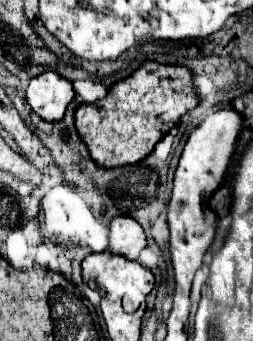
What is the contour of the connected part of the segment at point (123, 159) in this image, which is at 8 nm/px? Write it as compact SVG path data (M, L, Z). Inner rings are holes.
M146 61L130 77L110 87L108 95L76 109L76 131L86 143L90 157L104 169L138 163L152 153L154 145L180 121L184 113L198 105L190 69L180 65L160 65Z

